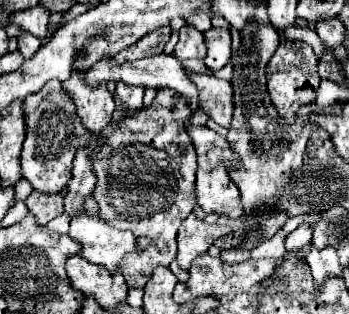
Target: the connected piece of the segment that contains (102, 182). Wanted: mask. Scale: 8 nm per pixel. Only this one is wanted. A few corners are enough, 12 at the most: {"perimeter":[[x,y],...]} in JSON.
{"perimeter":[[160,89],[110,123],[92,155],[100,217],[144,249],[119,269],[143,288],[176,259],[196,205],[188,101]]}

